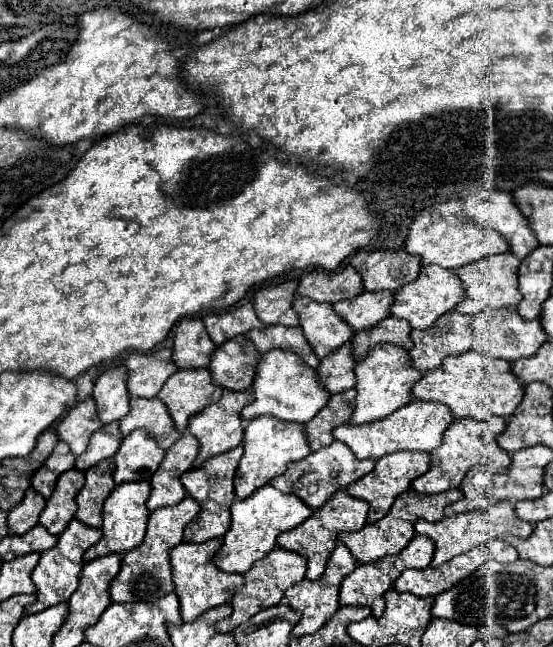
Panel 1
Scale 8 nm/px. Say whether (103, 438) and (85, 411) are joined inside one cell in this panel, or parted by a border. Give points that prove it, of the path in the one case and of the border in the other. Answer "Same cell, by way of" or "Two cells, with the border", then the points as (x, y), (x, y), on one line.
Two cells, with the border (76, 456), (81, 455), (86, 450), (90, 437), (96, 431), (98, 431), (98, 429), (101, 429), (103, 424)

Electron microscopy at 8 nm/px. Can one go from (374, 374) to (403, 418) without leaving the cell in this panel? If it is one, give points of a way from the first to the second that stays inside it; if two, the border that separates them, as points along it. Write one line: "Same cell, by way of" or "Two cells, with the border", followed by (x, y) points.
Two cells, with the border (348, 422), (358, 426), (384, 419), (384, 417), (388, 417), (388, 415), (391, 415), (394, 411), (404, 407), (404, 405), (413, 400)

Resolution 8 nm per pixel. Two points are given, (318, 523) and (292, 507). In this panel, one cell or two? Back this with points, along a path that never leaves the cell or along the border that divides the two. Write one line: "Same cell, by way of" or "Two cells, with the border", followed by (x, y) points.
Two cells, with the border (277, 546), (277, 538), (284, 531), (289, 531), (303, 523), (306, 519), (309, 519), (313, 510)

